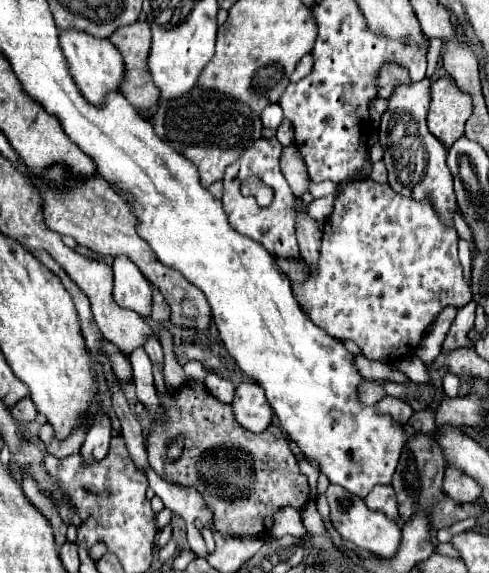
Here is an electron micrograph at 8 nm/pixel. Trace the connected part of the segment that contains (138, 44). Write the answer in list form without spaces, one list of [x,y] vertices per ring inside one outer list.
[[[134,22],[132,26],[118,28],[110,42],[120,50],[126,62],[126,78],[122,82],[124,98],[134,108],[154,108],[160,90],[148,76],[148,52],[152,44],[152,32],[146,22]]]

